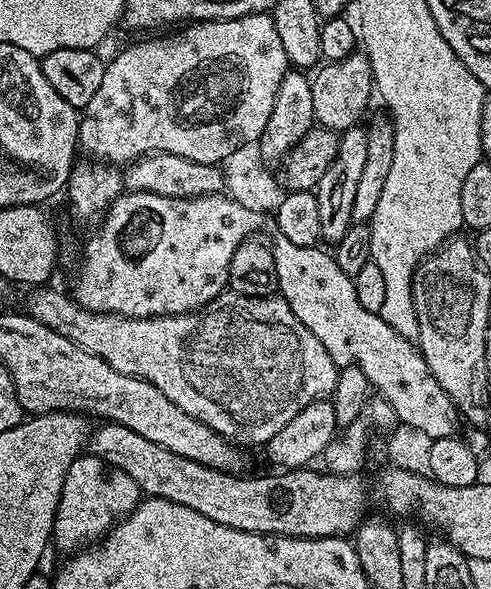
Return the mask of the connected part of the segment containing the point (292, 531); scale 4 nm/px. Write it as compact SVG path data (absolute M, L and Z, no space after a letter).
M117 422L97 426L100 427L97 430L95 427L88 435L87 453L122 468L126 476L134 476L134 484L138 484L141 495L186 504L186 508L194 508L194 512L202 512L202 516L226 524L226 528L255 534L284 534L287 538L335 538L351 535L365 517L368 486L360 474L330 474L312 470L316 468L301 468L272 472L276 474L264 474L261 478L239 478L239 473L215 470L206 464L186 460L186 456L178 456L178 452L170 452L162 448L162 444L154 444L154 440L146 440L146 436L138 436L138 432L130 432L130 428Z

